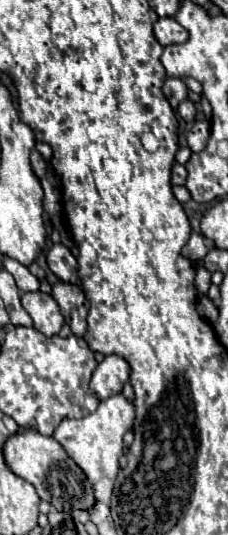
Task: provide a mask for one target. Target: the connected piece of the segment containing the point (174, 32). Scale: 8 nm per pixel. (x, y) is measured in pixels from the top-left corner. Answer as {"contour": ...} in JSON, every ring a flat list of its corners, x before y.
{"contour":[[161,17,161,19,157,19,155,25,153,25,153,33,155,33,157,41,163,47,187,41,187,31,173,17]]}

